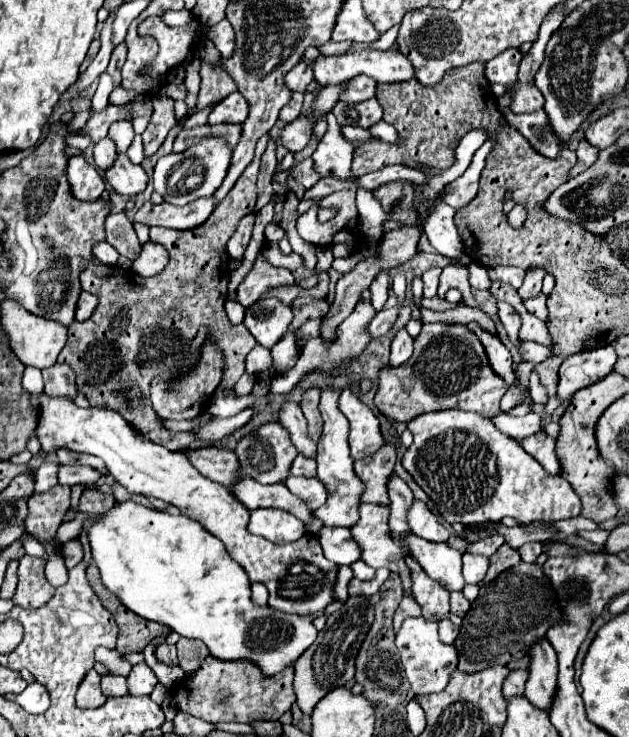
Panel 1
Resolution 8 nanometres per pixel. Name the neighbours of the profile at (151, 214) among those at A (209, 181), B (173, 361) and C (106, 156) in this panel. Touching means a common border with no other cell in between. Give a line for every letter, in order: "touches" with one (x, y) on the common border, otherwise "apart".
A: touches (188, 203)
B: touches (186, 229)
C: apart

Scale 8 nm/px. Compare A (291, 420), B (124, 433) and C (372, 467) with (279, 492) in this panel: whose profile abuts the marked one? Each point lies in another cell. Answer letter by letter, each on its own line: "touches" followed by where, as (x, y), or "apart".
A: apart
B: touches (239, 499)
C: apart

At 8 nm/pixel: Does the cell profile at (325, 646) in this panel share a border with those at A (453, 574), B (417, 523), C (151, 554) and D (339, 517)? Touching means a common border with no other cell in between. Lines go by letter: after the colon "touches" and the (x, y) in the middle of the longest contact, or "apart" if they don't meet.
A: apart
B: apart
C: touches (306, 649)
D: apart

